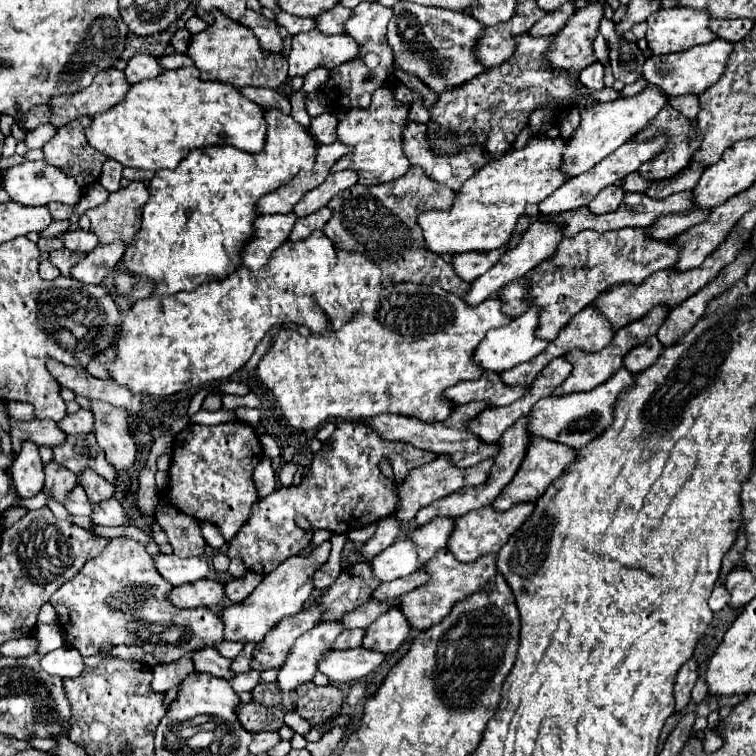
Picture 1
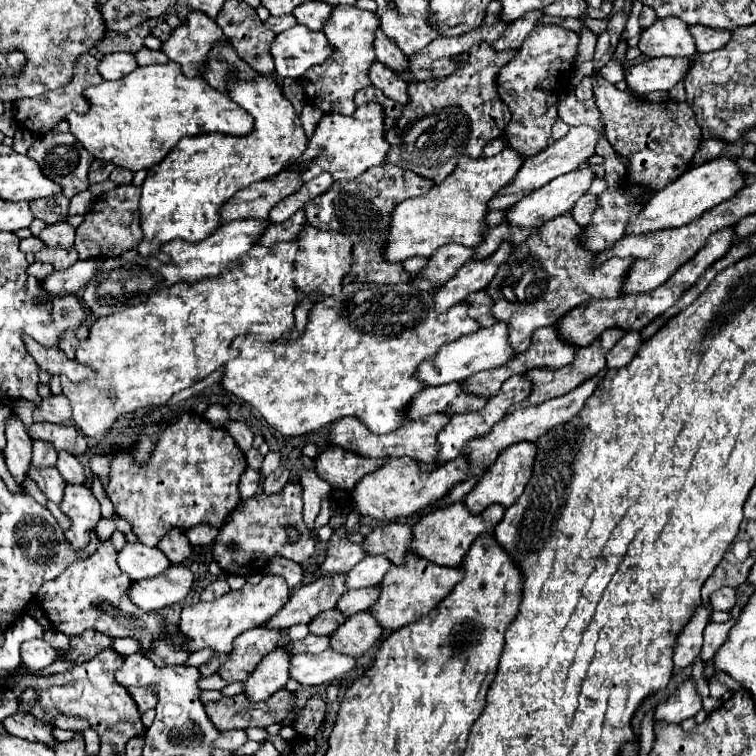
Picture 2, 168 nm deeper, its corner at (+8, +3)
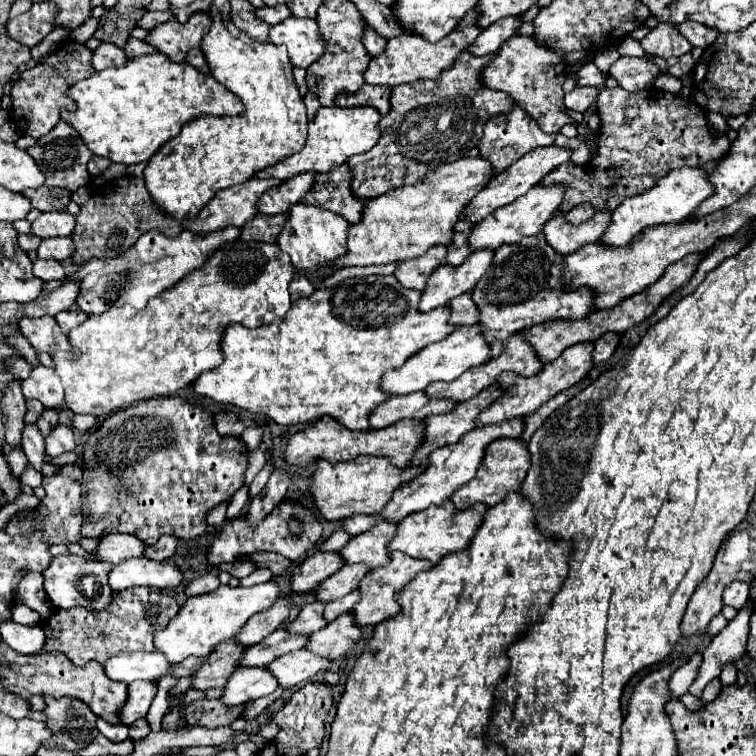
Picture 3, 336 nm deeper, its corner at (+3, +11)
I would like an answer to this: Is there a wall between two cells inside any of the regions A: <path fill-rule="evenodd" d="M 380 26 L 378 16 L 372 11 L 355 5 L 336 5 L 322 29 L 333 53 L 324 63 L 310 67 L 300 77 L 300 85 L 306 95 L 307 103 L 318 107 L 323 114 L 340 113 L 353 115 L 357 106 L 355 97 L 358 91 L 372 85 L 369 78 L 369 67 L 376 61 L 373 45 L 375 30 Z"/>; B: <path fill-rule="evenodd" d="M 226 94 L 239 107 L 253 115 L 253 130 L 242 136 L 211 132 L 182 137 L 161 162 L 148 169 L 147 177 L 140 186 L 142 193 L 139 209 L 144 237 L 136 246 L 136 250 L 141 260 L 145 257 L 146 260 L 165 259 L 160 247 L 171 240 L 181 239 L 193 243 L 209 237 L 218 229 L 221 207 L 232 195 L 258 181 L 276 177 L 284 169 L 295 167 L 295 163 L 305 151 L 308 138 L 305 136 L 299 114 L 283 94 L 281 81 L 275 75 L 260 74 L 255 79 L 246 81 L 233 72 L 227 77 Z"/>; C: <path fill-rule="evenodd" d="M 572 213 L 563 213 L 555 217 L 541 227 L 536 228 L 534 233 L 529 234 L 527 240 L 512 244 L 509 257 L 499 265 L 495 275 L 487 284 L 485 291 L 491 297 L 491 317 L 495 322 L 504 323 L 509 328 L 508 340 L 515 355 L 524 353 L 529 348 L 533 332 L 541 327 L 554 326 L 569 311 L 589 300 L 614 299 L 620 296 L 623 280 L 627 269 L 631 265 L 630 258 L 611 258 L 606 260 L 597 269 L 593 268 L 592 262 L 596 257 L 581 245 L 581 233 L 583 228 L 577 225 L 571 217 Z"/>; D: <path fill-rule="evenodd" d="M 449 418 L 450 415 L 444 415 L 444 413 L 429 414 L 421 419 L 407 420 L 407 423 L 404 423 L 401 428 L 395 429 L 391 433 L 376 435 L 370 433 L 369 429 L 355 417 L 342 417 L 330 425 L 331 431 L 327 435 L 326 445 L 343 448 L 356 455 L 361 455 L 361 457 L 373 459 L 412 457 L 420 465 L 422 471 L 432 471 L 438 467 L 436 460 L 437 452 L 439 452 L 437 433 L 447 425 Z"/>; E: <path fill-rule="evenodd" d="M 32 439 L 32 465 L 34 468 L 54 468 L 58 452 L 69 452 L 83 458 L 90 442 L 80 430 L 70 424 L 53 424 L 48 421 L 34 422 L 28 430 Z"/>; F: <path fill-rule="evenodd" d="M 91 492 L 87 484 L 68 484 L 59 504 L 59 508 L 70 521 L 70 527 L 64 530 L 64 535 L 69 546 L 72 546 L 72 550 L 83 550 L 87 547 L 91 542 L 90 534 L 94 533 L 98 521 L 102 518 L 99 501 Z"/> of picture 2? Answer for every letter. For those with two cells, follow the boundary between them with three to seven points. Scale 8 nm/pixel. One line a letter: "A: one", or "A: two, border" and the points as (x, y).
A: one
B: one
C: one
D: one
E: two, border (32, 440), (46, 440), (53, 445), (57, 452)
F: one

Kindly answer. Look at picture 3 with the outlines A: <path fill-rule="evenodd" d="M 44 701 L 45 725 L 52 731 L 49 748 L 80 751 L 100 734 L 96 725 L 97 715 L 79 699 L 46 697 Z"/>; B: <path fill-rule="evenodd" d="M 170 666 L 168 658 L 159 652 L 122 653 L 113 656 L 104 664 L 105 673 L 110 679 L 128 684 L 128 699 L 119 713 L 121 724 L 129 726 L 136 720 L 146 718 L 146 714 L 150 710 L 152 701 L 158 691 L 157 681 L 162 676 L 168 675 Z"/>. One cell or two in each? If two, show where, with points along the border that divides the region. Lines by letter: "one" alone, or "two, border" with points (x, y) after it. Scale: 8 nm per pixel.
A: one
B: two, border (156, 682), (147, 679), (136, 679), (128, 684)

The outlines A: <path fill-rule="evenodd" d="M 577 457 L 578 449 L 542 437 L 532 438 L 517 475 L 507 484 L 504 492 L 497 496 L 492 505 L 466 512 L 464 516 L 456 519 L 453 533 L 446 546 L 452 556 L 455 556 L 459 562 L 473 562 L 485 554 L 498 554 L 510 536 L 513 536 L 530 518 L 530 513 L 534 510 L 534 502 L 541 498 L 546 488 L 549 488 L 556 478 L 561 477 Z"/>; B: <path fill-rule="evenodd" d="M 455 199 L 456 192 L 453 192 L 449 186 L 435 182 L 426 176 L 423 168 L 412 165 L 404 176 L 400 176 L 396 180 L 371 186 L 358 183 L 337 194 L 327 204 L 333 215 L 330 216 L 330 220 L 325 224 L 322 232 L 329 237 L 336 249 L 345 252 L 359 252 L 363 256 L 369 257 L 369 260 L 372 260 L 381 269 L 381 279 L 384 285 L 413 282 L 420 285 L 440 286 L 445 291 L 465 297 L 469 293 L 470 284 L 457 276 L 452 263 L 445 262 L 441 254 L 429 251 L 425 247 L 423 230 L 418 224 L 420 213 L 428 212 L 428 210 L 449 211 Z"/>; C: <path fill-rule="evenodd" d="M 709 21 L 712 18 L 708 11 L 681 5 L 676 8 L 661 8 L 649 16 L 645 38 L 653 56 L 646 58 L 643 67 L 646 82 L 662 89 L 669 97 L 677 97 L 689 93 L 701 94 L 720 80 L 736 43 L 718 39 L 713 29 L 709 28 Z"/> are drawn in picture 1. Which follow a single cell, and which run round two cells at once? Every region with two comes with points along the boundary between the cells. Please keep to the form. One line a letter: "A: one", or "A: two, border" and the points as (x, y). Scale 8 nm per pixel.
A: two, border (533, 502), (519, 502), (504, 511), (494, 509), (492, 504)
B: one
C: two, border (716, 37), (704, 43), (696, 43), (684, 50), (670, 54), (653, 55)

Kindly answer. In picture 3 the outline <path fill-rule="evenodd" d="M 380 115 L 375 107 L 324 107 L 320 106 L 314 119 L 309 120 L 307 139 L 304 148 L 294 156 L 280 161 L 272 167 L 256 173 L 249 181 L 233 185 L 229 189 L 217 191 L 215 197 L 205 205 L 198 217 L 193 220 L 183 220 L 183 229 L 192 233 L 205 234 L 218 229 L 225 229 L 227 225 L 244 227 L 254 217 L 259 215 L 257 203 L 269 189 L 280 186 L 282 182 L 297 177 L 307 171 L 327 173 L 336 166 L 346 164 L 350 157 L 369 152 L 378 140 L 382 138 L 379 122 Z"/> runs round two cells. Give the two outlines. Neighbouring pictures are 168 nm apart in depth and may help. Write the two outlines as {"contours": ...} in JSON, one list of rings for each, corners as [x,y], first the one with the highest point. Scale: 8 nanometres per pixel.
{"contours":[[[[320,106],[314,119],[309,120],[306,144],[302,151],[256,173],[255,177],[278,178],[284,182],[302,173],[307,173],[307,171],[327,173],[336,166],[346,164],[350,157],[369,152],[374,145],[378,144],[378,140],[382,138],[379,126],[382,117],[383,115],[380,115],[375,107]]],[[[251,177],[245,183],[217,191],[215,197],[205,205],[196,219],[182,221],[183,229],[188,229],[192,233],[205,234],[218,229],[225,229],[227,225],[242,228],[259,215],[257,203],[264,193],[269,189],[280,186],[280,184],[282,184],[282,181],[278,178]]]]}

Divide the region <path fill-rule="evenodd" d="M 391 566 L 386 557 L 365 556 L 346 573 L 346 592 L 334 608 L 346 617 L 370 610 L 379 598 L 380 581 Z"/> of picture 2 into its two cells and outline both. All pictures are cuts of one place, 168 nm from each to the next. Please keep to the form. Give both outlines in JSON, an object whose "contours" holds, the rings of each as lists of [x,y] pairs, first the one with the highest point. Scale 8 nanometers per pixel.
{"contours":[[[[365,556],[351,571],[346,573],[346,591],[379,586],[392,563],[382,556]]],[[[379,586],[346,591],[334,605],[334,608],[339,611],[341,615],[350,617],[350,615],[355,615],[361,611],[370,610],[373,604],[376,604],[379,593]]]]}

